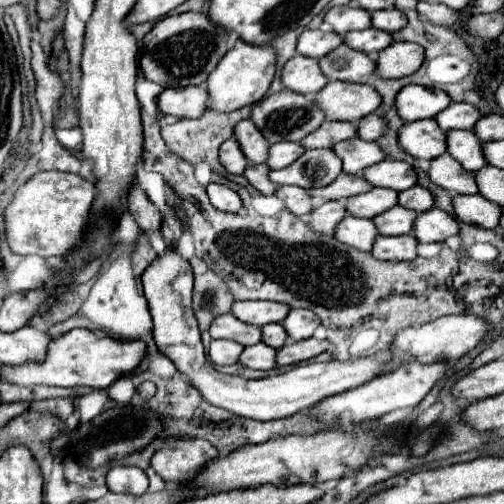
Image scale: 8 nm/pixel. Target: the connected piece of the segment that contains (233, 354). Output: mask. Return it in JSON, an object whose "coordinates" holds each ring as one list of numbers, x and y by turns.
{"coordinates":[[211,340,209,358,213,364,235,364,243,346,233,340]]}

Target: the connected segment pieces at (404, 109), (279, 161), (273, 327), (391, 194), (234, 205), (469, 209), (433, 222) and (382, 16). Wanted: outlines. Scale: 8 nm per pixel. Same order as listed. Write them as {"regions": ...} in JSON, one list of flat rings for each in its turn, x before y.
{"regions":[[[405,86,395,96,395,108,403,122,415,122,423,118,435,118,437,112,447,108,451,98,439,88,425,88,425,86]],[[277,142,277,146,269,148,269,158,267,158,267,166,271,170,275,168,285,168,289,166,293,160,297,160,303,154,303,146,297,142]],[[265,324,263,328,261,328,261,334,263,334,263,342,267,344,267,346,271,346,271,348,281,348,287,340,289,340,289,336,285,334,285,328,281,326,281,324]],[[371,188,365,194,351,196,345,200,345,208,349,216,357,218,373,218,397,204,397,192,387,188]],[[209,184,207,196,209,196,211,204,221,212,239,212,243,206,239,194,233,192,231,188,223,186,223,184]],[[481,194,453,196,453,210,461,222,477,228,489,228,489,230,497,228,501,216,501,208,493,206,493,202,485,202]],[[431,208,427,212,421,212,415,218,411,234,417,238,417,242,443,242,449,236,455,236,459,230,459,224,453,216,445,214,443,210]],[[397,8,377,10,377,12,371,14,371,26,377,28,377,30,385,30,389,34,401,30,405,24,407,24,407,18]]]}

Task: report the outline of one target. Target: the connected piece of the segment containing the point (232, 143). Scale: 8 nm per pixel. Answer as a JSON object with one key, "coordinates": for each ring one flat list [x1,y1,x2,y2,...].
{"coordinates":[[229,138,229,142,221,144,219,160,221,160,223,168,231,174,243,174,243,170,247,166,247,158,241,154,241,148,237,146,235,138]]}

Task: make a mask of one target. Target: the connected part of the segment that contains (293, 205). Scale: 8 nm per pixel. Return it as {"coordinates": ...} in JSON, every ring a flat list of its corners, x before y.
{"coordinates":[[279,186,275,190,275,196,281,198,285,202,285,208,297,216,305,216,313,208,311,196,307,194,305,188,299,188,299,186]]}

